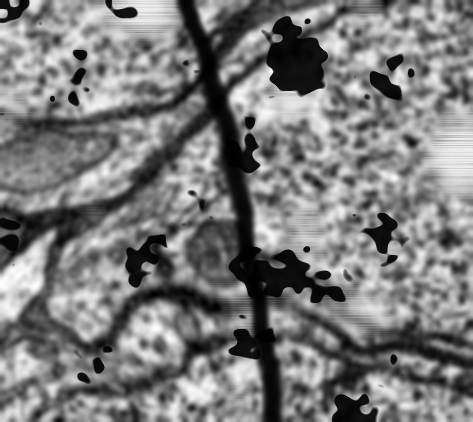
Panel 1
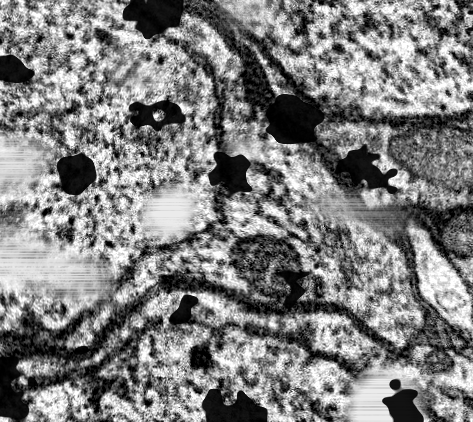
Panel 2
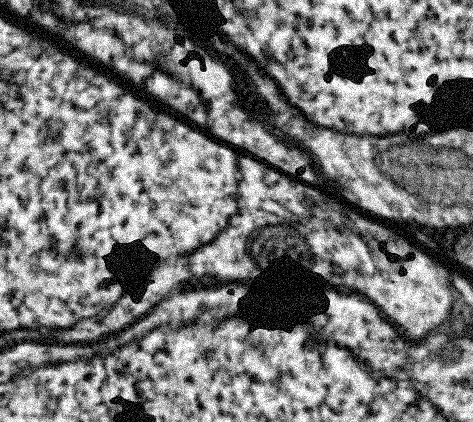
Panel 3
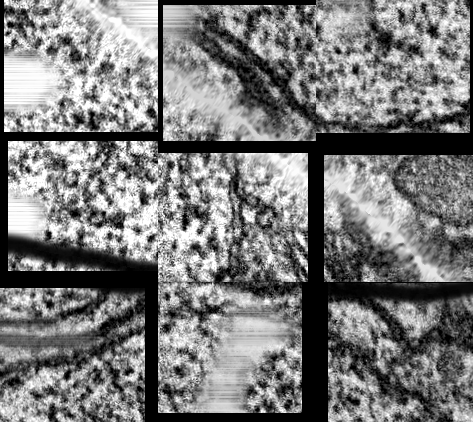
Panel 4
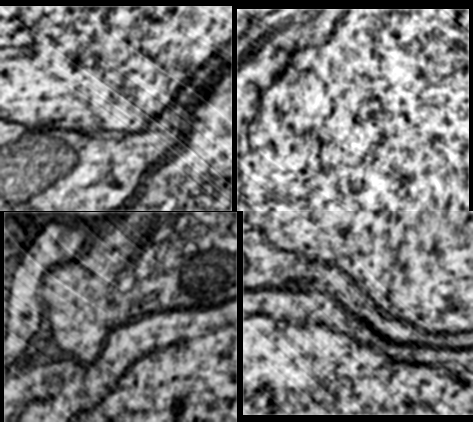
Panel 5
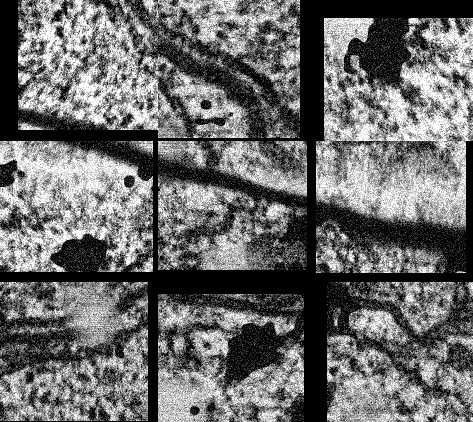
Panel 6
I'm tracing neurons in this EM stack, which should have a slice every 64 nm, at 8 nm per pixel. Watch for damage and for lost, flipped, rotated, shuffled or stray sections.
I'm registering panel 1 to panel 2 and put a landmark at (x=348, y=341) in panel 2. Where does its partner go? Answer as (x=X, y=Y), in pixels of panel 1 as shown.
(x=146, y=342)

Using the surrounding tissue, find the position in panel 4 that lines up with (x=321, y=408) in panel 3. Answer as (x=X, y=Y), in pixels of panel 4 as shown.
(x=336, y=405)

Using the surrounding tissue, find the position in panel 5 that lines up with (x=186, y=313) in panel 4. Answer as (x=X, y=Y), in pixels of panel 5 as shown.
(x=288, y=320)

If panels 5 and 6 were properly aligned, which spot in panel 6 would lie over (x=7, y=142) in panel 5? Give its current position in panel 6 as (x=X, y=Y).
(x=449, y=163)

